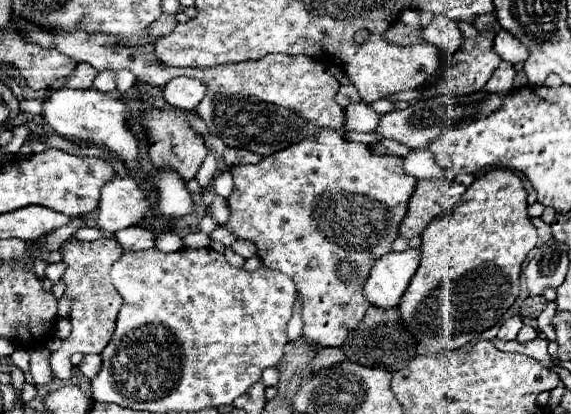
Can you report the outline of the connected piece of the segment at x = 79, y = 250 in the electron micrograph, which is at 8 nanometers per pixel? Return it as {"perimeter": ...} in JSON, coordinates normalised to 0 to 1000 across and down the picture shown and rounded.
{"perimeter":[[[170,577],[170,582],[117,582],[110,597],[110,635],[117,635],[117,655],[110,659],[114,679],[114,708],[128,722],[128,751],[124,751],[124,809],[110,824],[110,838],[96,853],[89,853],[89,891],[96,911],[117,918],[128,908],[124,857],[128,853],[177,853],[184,833],[191,829],[198,800],[201,800],[201,771],[212,742],[212,713],[198,693],[191,674],[194,640],[215,616],[208,587],[201,577]]]}

